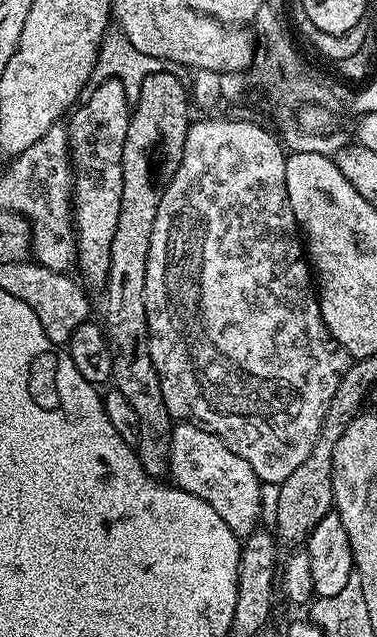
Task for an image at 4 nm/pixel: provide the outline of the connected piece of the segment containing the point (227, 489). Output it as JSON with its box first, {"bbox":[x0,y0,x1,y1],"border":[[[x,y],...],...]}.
{"bbox":[169,421,263,540],"border":[[[178,421],[173,427],[169,474],[177,489],[186,490],[191,496],[199,496],[199,500],[211,504],[238,539],[243,540],[258,529],[263,483],[255,476],[255,468],[251,468],[243,456],[235,456],[217,434],[210,434],[192,422]]]}

